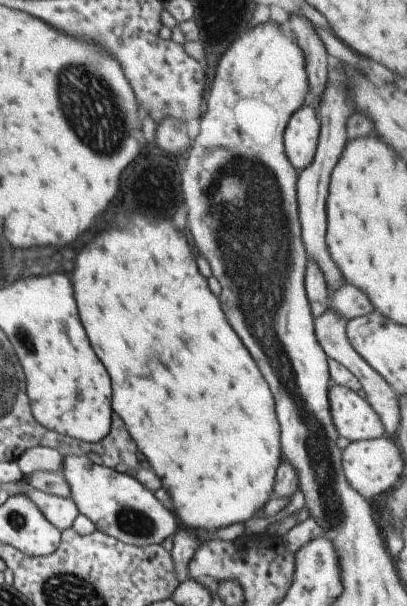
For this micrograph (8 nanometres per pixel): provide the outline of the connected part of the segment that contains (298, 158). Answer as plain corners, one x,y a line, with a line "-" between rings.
310,105
297,109
284,131
286,157
299,171
312,163
318,147
321,123
314,111

